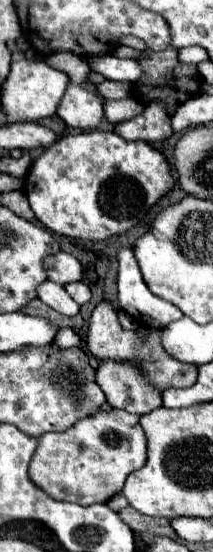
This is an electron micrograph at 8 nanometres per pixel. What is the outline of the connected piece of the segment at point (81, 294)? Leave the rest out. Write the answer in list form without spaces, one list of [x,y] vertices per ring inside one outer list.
[[[73,282],[73,284],[67,284],[65,290],[69,292],[69,296],[77,302],[77,304],[87,304],[91,300],[91,290],[83,284],[83,282]]]

